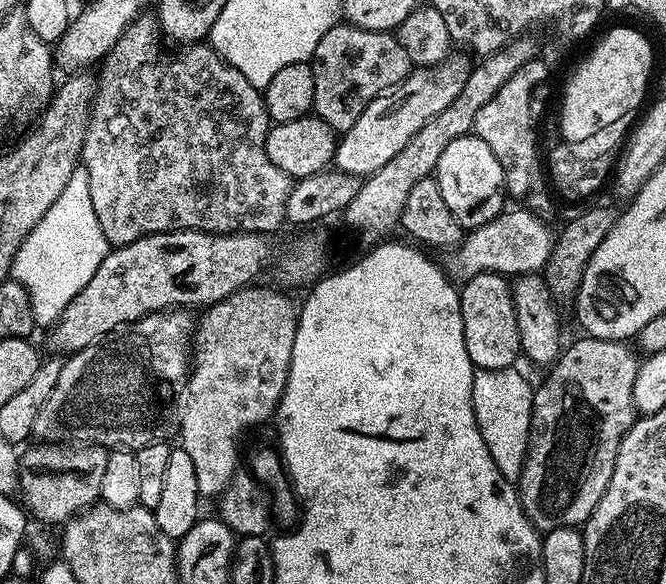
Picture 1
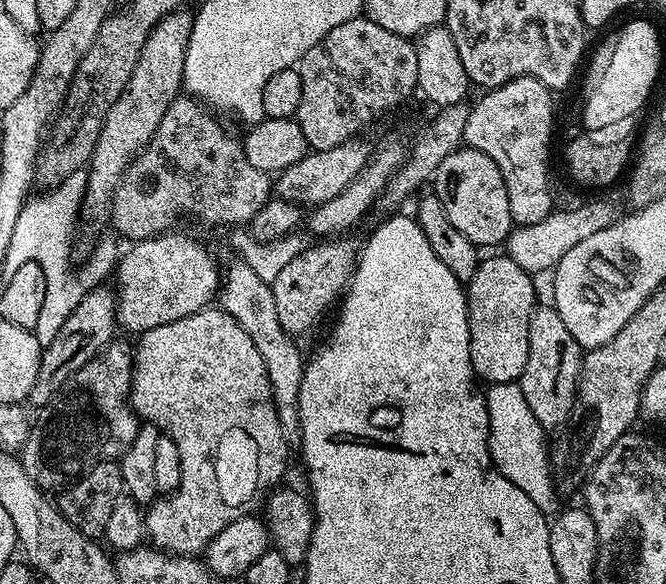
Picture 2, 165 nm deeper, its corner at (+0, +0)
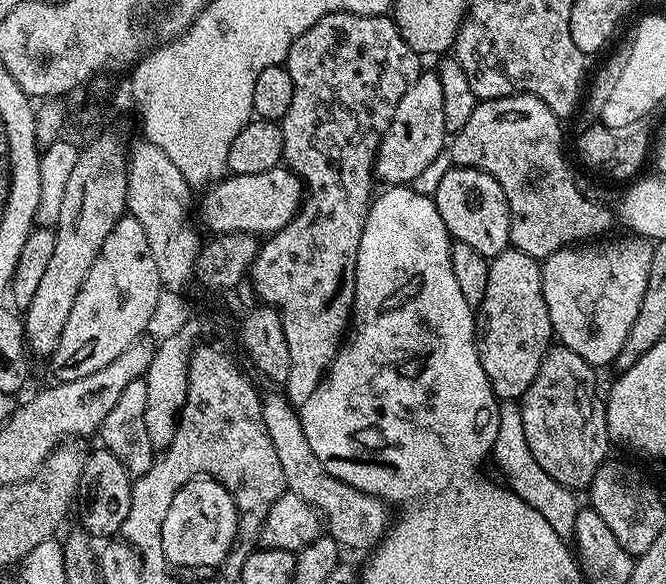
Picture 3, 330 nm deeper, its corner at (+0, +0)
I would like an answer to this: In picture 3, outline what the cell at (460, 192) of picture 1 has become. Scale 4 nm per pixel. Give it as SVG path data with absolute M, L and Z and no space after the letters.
M448 166L436 184L434 199L438 214L442 214L442 222L452 240L466 242L466 246L489 258L509 247L508 231L512 215L506 194L502 194L502 186L498 186L490 174L477 168Z

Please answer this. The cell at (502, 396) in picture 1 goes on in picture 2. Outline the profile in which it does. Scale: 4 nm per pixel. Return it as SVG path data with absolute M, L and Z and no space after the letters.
M519 383L487 385L483 397L488 411L488 449L494 466L503 476L510 478L510 482L514 482L514 486L518 486L518 490L522 490L522 494L526 494L526 498L530 498L530 502L538 506L538 510L542 510L545 514L555 513L561 504L559 498L556 497L558 484L552 471L550 444L549 441L544 441L546 429L540 425L538 418L534 418L534 413L526 403Z

